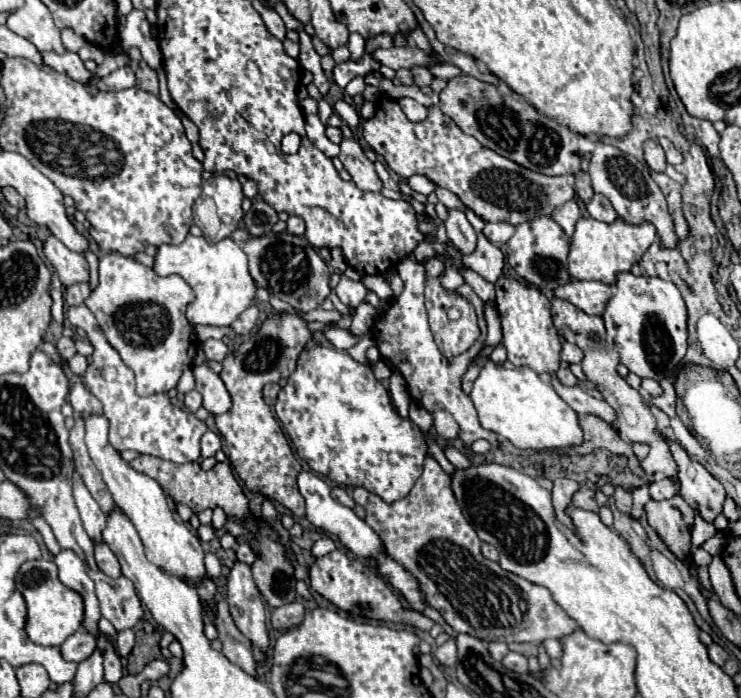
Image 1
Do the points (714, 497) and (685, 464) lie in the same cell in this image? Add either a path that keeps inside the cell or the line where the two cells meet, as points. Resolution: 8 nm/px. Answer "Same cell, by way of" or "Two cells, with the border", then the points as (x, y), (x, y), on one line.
Same cell, by way of (704, 495), (686, 480)

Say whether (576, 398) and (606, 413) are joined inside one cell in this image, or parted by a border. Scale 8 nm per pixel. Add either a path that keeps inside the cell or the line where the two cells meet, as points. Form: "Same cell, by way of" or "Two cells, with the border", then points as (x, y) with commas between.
Same cell, by way of (590, 406)

